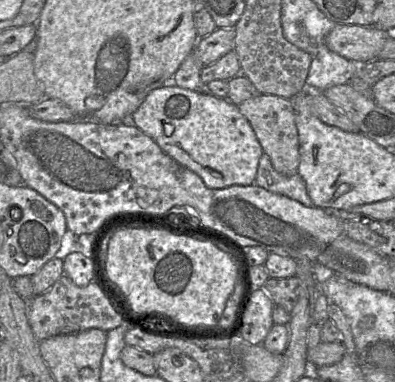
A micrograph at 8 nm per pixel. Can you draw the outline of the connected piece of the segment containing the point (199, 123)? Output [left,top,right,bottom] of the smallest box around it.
[129,83,263,189]

